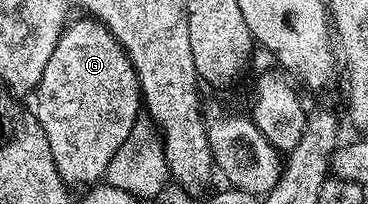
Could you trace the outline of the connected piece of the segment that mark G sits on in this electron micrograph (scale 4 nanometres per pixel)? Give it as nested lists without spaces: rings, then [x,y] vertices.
[[[72,20],[64,28],[57,47],[53,47],[53,55],[49,55],[49,63],[45,63],[45,75],[41,75],[39,86],[33,90],[35,118],[41,123],[41,131],[45,131],[45,139],[49,139],[53,163],[69,187],[91,187],[106,178],[113,155],[117,155],[119,148],[136,132],[139,109],[141,113],[139,80],[129,55],[100,21],[86,20]]]

